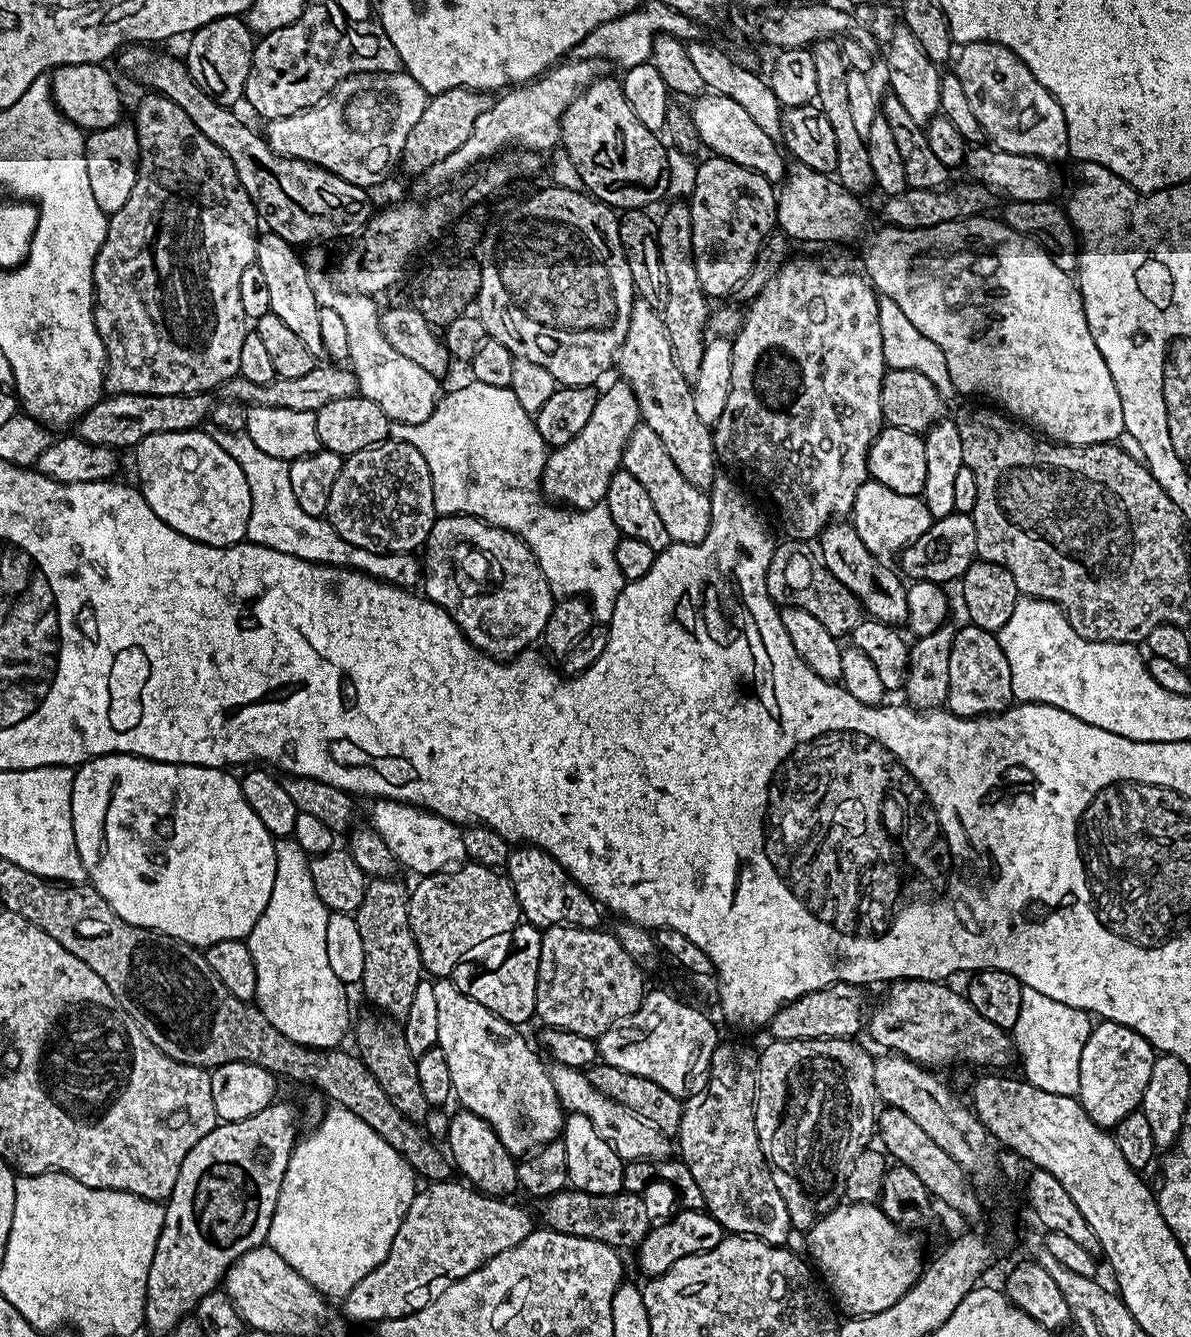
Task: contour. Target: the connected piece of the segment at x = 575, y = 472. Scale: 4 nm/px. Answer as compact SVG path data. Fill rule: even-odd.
M625 382L612 384L596 397L594 414L582 426L582 434L561 448L552 448L544 467L542 492L549 501L572 510L589 508L603 501L610 486L610 478L621 467L624 447L630 434L641 423L639 404L631 386Z

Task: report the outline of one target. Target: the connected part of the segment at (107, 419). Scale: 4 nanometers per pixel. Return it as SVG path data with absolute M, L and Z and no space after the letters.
M196 392L193 396L179 396L178 394L162 394L161 396L118 394L114 396L108 394L80 417L78 435L80 439L94 446L106 446L113 450L131 449L138 442L142 442L142 438L150 438L150 434L191 432L199 429L209 419L213 403L213 397L203 392Z

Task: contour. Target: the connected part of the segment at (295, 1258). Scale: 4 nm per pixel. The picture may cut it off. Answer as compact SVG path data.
M339 1106L329 1109L319 1117L320 1125L292 1151L266 1244L278 1250L278 1254L325 1297L344 1298L389 1254L394 1236L417 1194L418 1177L406 1158L402 1158L390 1142L378 1138L362 1118Z

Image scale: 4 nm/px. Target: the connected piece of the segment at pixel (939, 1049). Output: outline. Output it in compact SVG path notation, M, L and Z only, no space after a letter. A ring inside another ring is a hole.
M893 980L887 985L888 993L880 1000L880 1005L876 1009L871 1009L870 1015L866 1020L866 1032L872 1035L872 1040L878 1047L884 1048L889 1053L905 1056L908 1060L913 1060L916 1064L925 1066L936 1066L932 1064L989 1064L992 1068L1004 1068L1008 1063L1014 1060L1013 1038L1005 1029L994 1026L994 1022L982 1018L982 1014L978 1014L978 1010L974 1010L974 1006L969 1002L967 995L963 991L955 992L952 988L947 988L947 983L939 980Z

